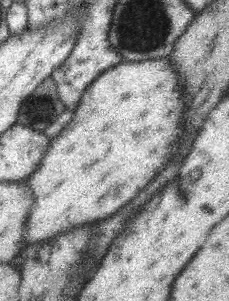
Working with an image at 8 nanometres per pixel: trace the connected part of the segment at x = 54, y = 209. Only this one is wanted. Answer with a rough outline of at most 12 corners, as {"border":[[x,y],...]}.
{"border":[[169,60],[83,91],[27,178],[21,251],[102,221],[173,154]]}

